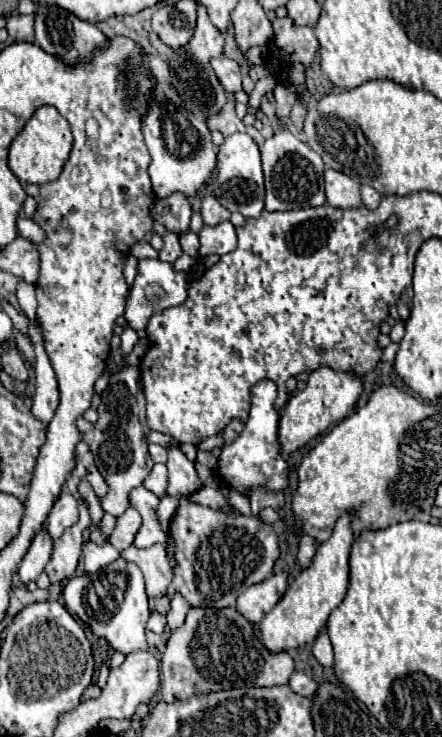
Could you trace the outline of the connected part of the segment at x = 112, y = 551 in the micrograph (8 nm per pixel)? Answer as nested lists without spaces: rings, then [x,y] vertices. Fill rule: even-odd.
[[[87,539],[83,543],[83,559],[85,559],[85,571],[87,573],[97,573],[105,565],[113,563],[117,557],[119,557],[119,551],[109,541],[103,545],[97,545],[91,539]]]

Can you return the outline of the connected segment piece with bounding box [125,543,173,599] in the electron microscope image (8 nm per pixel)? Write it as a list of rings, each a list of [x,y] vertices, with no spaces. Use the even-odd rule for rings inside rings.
[[[157,543],[149,549],[127,549],[125,559],[133,561],[139,565],[139,569],[145,575],[145,587],[147,587],[147,597],[163,597],[167,593],[167,587],[173,579],[173,571],[167,563],[165,555],[165,545]],[[131,555],[131,557],[129,557]]]

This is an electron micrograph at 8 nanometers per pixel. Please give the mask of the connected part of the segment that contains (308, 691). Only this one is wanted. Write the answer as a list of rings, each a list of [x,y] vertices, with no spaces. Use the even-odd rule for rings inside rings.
[[[295,671],[293,677],[289,677],[289,689],[293,689],[303,697],[311,697],[317,689],[317,683],[311,677],[307,677],[303,671]]]

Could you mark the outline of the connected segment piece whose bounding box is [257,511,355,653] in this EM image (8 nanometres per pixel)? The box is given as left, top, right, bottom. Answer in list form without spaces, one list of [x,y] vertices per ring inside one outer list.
[[[347,511],[337,519],[333,535],[325,543],[317,545],[317,553],[311,559],[311,565],[303,569],[303,573],[289,585],[287,593],[277,603],[277,607],[269,611],[257,625],[261,641],[269,651],[279,653],[299,645],[313,643],[325,627],[329,613],[343,601],[349,587],[349,551],[355,541],[351,521],[353,511]]]

